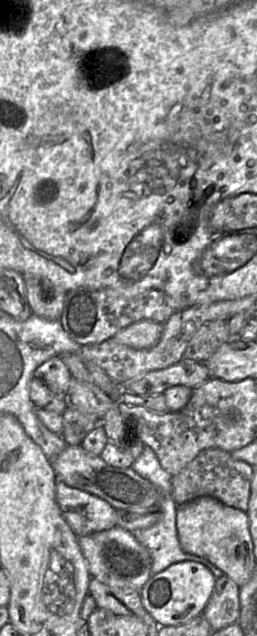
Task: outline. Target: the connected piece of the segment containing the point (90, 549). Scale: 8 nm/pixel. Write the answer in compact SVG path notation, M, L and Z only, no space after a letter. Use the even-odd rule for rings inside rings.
M115 526L111 529L78 537L78 543L87 562L91 578L109 586L130 586L141 589L152 576L152 559L135 535Z

